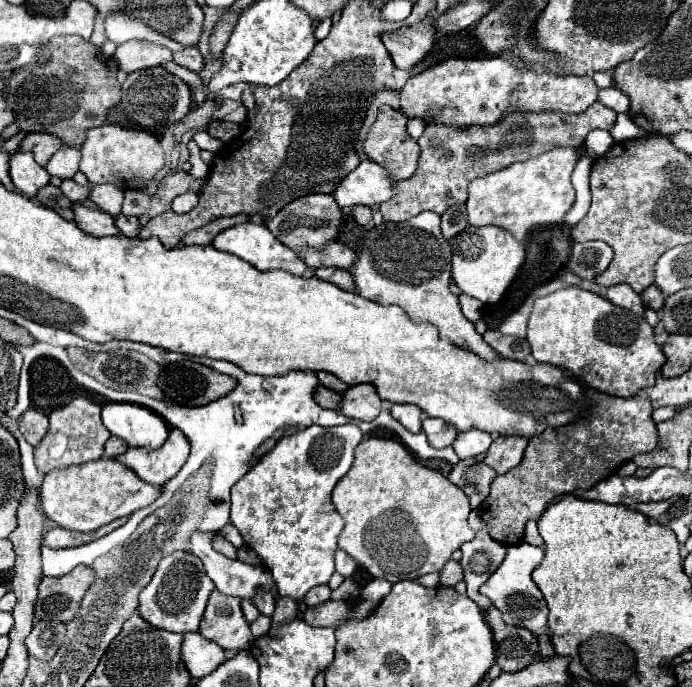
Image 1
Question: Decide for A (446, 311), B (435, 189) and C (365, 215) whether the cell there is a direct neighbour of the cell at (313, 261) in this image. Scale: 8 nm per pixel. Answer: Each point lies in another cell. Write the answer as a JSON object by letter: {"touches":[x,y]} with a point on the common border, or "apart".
{"A":{"touches":[355,255]},"B":"apart","C":"apart"}

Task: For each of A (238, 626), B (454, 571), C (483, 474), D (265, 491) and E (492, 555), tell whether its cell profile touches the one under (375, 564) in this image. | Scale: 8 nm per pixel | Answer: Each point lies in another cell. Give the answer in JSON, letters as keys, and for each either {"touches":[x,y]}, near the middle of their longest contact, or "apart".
{"A":"apart","B":{"touches":[445,564]},"C":{"touches":[462,490]},"D":{"touches":[334,487]},"E":{"touches":[470,528]}}

